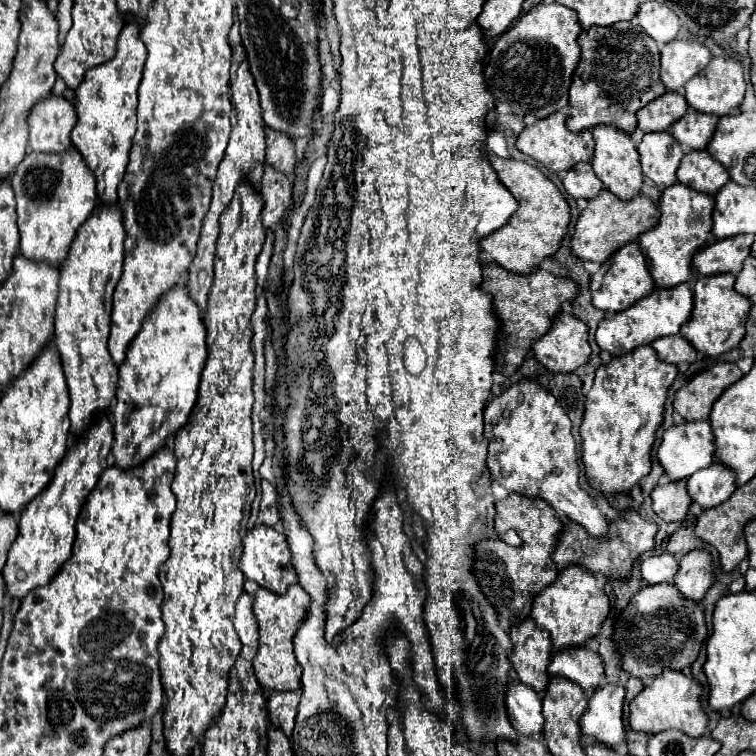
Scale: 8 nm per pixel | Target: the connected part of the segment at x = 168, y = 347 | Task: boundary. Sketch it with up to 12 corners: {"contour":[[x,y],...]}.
{"contour":[[187,285],[119,365],[119,469],[165,447],[197,401],[205,325]]}

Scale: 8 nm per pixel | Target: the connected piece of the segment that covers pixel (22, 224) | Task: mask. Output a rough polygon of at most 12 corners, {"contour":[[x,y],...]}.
{"contour":[[73,147],[27,153],[11,185],[21,255],[59,267],[97,205]]}

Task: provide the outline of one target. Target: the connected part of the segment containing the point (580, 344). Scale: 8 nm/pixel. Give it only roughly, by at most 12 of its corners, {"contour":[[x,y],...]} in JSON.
{"contour":[[561,313],[533,343],[551,373],[587,365],[587,325]]}

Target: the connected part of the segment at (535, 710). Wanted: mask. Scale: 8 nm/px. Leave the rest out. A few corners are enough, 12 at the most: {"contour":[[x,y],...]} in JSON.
{"contour":[[521,681],[507,687],[519,735],[543,731],[541,697]]}

